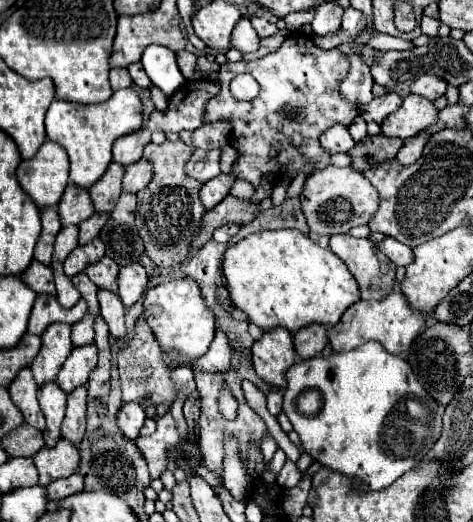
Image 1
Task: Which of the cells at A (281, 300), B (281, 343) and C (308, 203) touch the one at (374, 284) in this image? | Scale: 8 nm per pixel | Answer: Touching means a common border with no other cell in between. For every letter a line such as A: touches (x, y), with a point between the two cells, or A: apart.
A: touches (347, 269)
B: apart
C: touches (338, 234)

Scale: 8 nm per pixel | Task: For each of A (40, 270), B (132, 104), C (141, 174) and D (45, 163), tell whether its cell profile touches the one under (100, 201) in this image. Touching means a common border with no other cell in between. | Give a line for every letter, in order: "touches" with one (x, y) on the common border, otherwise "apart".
A: apart
B: touches (102, 175)
C: touches (122, 179)
D: apart

